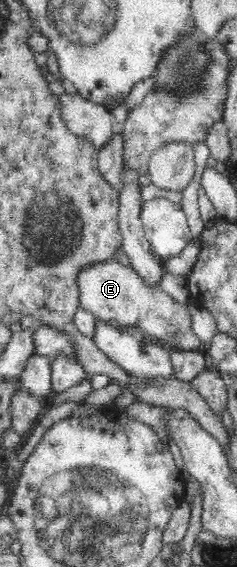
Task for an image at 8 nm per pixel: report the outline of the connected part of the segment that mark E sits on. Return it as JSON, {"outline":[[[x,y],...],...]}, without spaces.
{"outline":[[[113,258],[89,265],[82,268],[82,271],[77,275],[77,284],[79,285],[81,308],[90,311],[96,319],[115,323],[121,328],[129,328],[138,334],[144,333],[146,337],[157,341],[169,350],[198,350],[198,347],[202,344],[198,337],[194,335],[192,316],[188,312],[187,306],[174,301],[168,293],[162,290],[160,284],[149,285],[149,283],[146,283],[144,278],[131,265],[124,266]]]}

